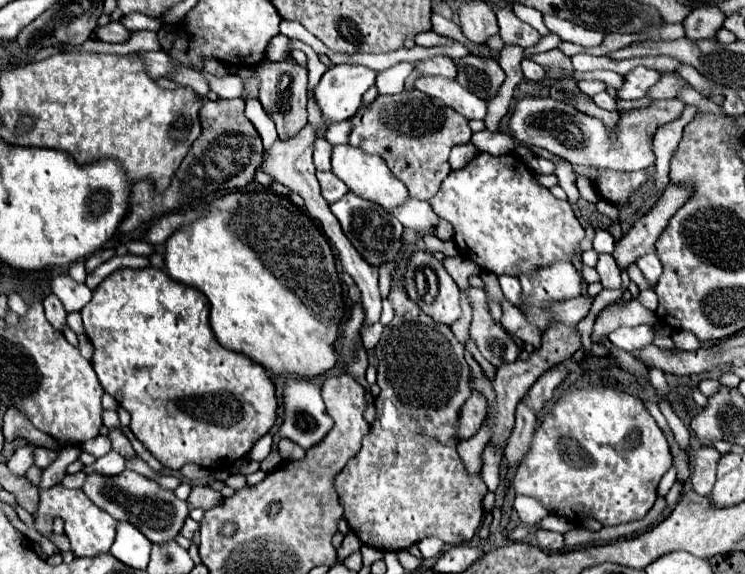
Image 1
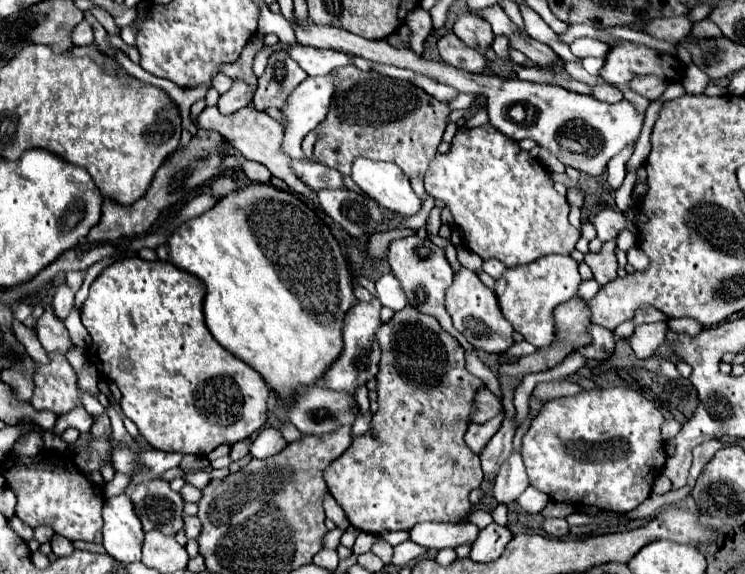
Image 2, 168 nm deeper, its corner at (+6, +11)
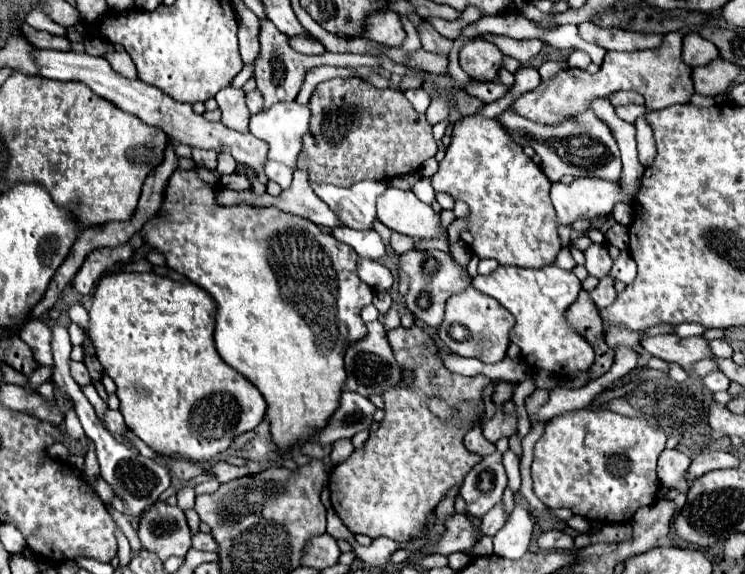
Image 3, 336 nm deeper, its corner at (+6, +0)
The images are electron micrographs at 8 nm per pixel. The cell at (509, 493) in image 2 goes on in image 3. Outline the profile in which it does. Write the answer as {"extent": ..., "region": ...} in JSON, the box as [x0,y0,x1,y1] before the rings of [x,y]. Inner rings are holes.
{"extent":[481,501,507,535],"region":[[[503,501],[497,503],[491,511],[487,511],[481,519],[481,535],[495,535],[507,523],[507,513]]]}

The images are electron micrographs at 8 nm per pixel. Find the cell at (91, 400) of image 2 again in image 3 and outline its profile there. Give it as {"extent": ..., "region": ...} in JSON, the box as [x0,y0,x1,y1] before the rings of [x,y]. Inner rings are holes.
{"extent":[19,321,55,367],"region":[[[29,321],[21,331],[19,337],[31,347],[35,359],[45,367],[55,367],[51,355],[51,329],[41,321]]]}

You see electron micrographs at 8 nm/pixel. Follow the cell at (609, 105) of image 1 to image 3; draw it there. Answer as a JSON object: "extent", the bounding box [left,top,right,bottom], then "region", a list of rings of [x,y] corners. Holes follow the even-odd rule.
{"extent":[615,105,645,123],"region":[[[619,105],[615,107],[615,113],[619,119],[627,121],[627,123],[635,123],[635,119],[645,113],[645,107],[643,105]]]}

